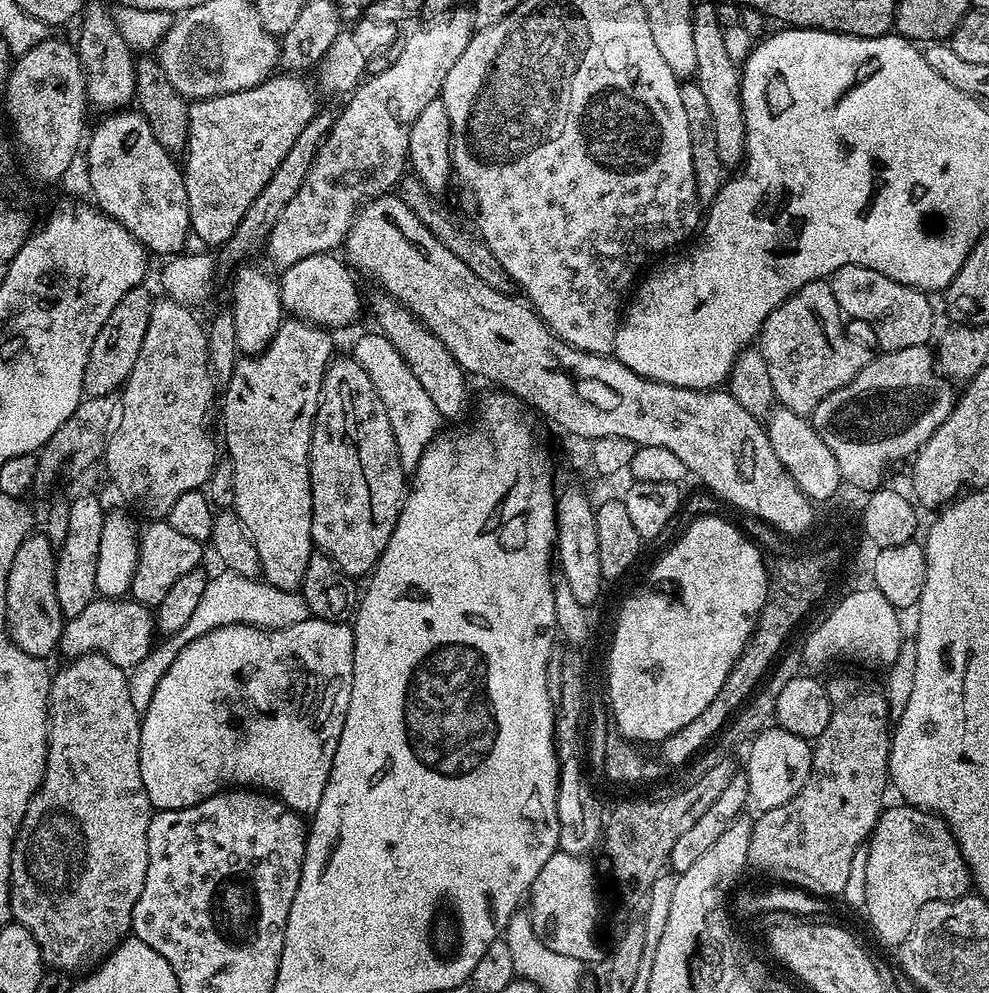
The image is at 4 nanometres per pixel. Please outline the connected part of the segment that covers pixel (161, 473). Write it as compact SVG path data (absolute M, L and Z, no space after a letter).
M169 298L155 299L147 320L142 349L125 380L118 402L118 415L109 431L103 461L123 500L149 519L165 519L170 506L182 494L197 491L208 483L218 463L216 444L204 429L216 386L208 367L207 333L186 304Z

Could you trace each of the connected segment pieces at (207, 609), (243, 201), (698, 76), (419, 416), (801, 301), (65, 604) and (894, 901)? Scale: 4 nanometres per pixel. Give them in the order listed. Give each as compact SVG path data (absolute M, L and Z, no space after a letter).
M220 570L217 576L209 579L206 590L198 602L198 610L190 614L190 622L182 626L175 636L169 636L163 642L157 643L147 654L142 662L138 662L128 672L128 689L130 690L130 702L138 706L146 706L158 682L170 670L174 658L190 642L202 638L215 628L230 626L231 624L248 624L251 628L289 628L298 626L298 622L306 622L312 616L310 606L306 606L306 598L300 592L286 592L278 590L259 579L251 580L242 574L234 574L227 570Z
M300 74L279 75L271 75L258 86L241 92L193 100L188 104L188 142L182 156L182 171L190 214L190 232L204 244L219 246L230 238L230 234L234 234L238 222L242 222L246 210L250 210L254 198L262 194L274 170L282 166L282 158L290 154L290 146L298 142L298 134L302 134L302 130L306 130L306 126L316 117L318 105L312 97L313 85L308 85Z
M697 3L692 9L694 62L696 63L694 83L702 86L702 95L706 98L707 105L710 106L710 118L714 128L714 142L718 146L718 158L725 169L732 170L744 158L745 126L740 101L740 73L738 66L730 62L730 56L726 54L726 38L716 9L715 3Z
M371 331L362 333L353 342L350 356L358 362L358 366L362 366L362 370L366 370L380 405L386 410L386 418L390 422L390 430L400 455L400 467L412 470L427 450L428 443L441 431L442 417L436 412L434 402L430 402L430 394L426 394L422 382L414 378L414 370L406 366L402 354L394 350L394 346L380 331Z
M827 279L804 284L764 319L758 351L766 362L766 374L770 374L779 407L811 417L822 398L835 394L868 365L870 352L848 340L840 320L842 313Z
M80 496L69 503L69 521L66 540L56 554L54 590L60 613L66 618L82 614L90 602L97 599L96 579L98 578L98 542L102 538L102 526L106 509L92 496Z
M885 807L866 841L865 904L868 920L884 944L899 946L926 902L956 900L970 888L968 865L940 817L920 808Z

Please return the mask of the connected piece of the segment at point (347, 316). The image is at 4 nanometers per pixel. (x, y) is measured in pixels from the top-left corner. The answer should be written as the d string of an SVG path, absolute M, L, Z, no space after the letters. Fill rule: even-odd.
M329 254L325 260L314 258L314 262L308 266L298 262L298 266L290 266L286 270L288 304L286 305L286 300L280 300L280 306L289 317L302 320L305 324L315 324L325 330L344 328L355 322L356 315L360 312L360 292L352 281L353 273L349 265L339 255Z

